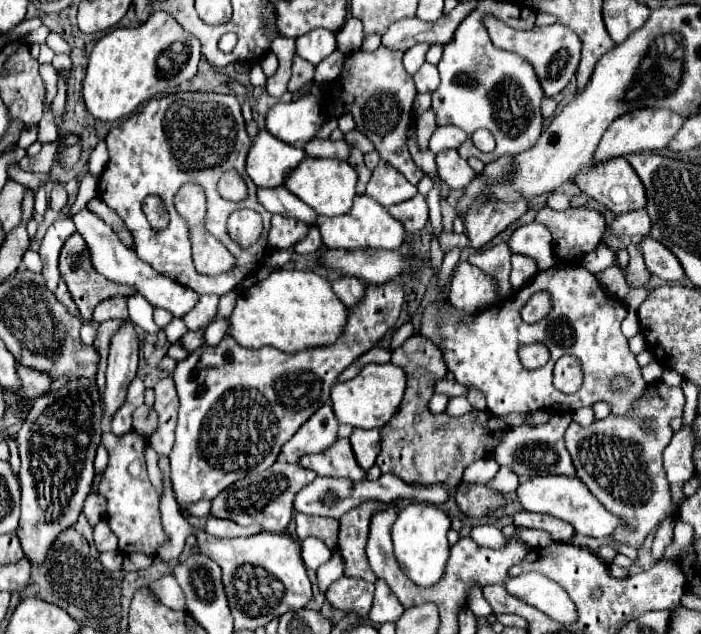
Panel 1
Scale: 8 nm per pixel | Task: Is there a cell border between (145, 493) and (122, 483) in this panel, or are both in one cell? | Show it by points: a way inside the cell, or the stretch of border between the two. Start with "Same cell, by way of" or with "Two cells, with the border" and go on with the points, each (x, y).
Same cell, by way of (133, 488)

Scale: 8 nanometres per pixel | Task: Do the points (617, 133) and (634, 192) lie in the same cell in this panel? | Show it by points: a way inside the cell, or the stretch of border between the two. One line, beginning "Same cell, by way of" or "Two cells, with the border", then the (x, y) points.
Two cells, with the border (589, 166), (599, 165), (605, 163), (606, 161), (610, 161), (610, 159), (615, 159), (616, 157), (625, 157)

